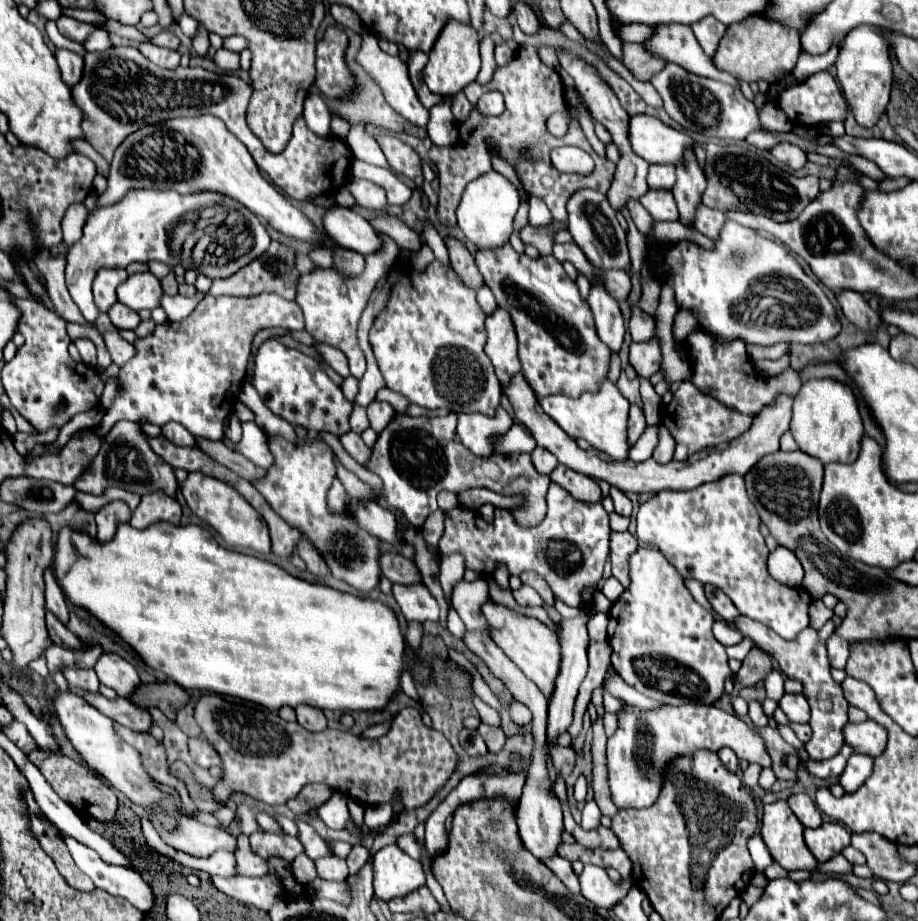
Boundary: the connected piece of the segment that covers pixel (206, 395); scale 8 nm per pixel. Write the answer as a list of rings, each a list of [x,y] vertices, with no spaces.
[[[207,294],[183,322],[159,324],[153,334],[135,342],[135,358],[119,372],[125,390],[105,412],[97,434],[107,434],[117,420],[141,422],[145,418],[157,426],[173,420],[191,430],[193,436],[221,440],[225,418],[233,408],[245,376],[251,340],[257,330],[275,326],[303,330],[301,308],[277,294],[251,298],[215,298]]]

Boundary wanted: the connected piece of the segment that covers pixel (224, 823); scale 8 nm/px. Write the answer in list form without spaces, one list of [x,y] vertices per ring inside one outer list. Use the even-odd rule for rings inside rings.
[[[225,806],[217,810],[214,814],[220,821],[220,825],[218,826],[218,828],[228,833],[227,828],[235,818],[235,814],[233,813],[233,811],[230,808],[227,808],[227,806]]]

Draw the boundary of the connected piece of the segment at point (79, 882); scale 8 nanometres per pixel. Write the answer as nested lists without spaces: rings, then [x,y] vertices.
[[[27,792],[27,794],[25,794],[25,800],[27,800],[27,804],[29,804],[29,816],[31,816],[31,822],[33,822],[35,836],[38,840],[41,840],[43,850],[53,858],[57,870],[63,874],[63,878],[65,878],[73,888],[83,890],[83,892],[91,892],[91,890],[95,888],[95,884],[91,882],[91,878],[89,878],[87,874],[83,874],[83,872],[77,868],[77,864],[73,862],[73,858],[71,858],[71,854],[69,854],[69,850],[63,842],[63,839],[55,838],[55,836],[52,838],[44,836],[45,828],[43,828],[41,822],[39,822],[41,810],[39,810],[39,806],[37,806],[35,800],[33,800],[33,794]]]

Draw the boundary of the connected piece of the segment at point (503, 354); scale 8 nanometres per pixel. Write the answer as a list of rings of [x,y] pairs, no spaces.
[[[497,308],[491,316],[487,316],[485,328],[489,334],[485,352],[495,366],[495,374],[501,386],[507,386],[507,382],[511,382],[511,374],[517,374],[521,370],[517,358],[517,336],[511,316],[505,310]]]

